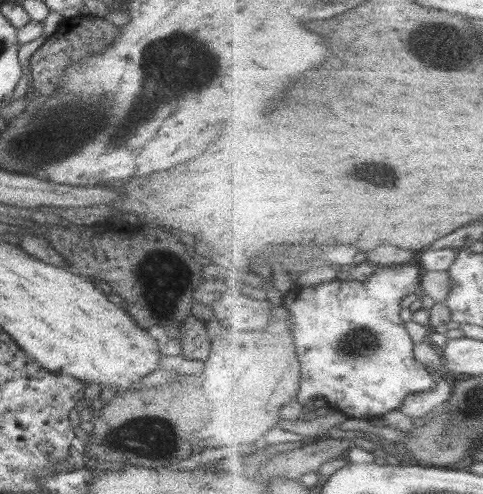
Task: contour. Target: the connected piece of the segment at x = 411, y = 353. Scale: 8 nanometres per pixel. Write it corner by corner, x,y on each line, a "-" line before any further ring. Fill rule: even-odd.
417,262
385,266
365,281
335,278
310,287
297,286
286,293
283,304
290,309
290,323
302,361
303,382
299,394
302,404
327,403
340,416
371,421
402,408
409,395
438,386
437,375
416,360
416,342
402,318
402,300
421,293
424,271

